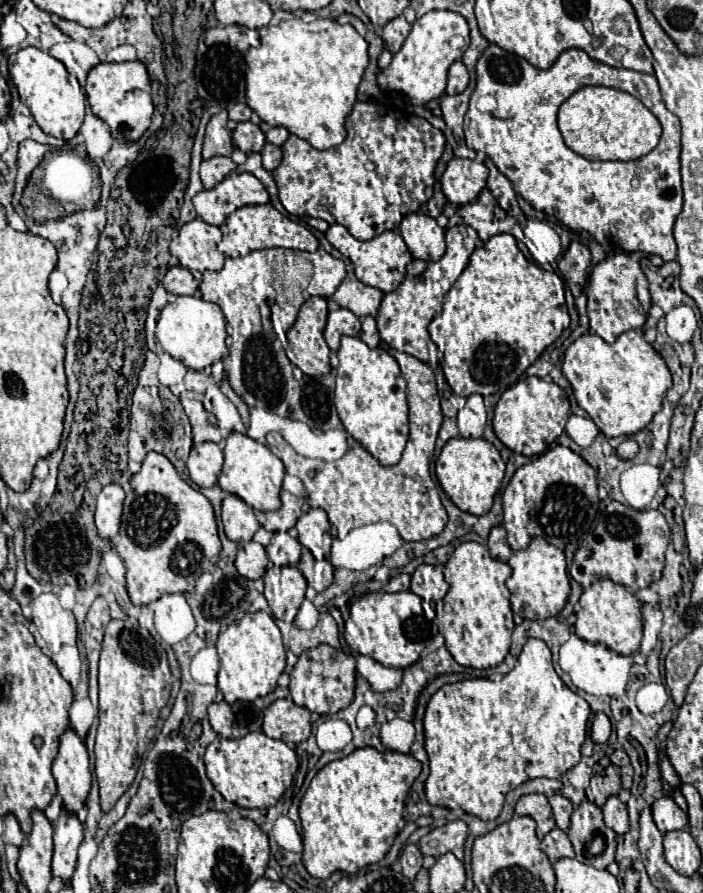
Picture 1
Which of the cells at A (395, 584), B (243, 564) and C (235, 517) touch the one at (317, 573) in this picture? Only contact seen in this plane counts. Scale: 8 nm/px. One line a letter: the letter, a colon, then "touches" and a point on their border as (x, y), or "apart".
A: apart
B: apart
C: apart

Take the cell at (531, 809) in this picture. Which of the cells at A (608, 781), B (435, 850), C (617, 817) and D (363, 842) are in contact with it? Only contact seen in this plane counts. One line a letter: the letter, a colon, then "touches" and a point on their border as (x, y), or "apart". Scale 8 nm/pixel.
A: apart
B: apart
C: apart
D: apart

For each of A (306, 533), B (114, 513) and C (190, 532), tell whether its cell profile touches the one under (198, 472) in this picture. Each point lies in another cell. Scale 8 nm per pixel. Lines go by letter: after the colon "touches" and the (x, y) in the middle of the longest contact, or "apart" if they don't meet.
A: apart
B: apart
C: touches (194, 485)

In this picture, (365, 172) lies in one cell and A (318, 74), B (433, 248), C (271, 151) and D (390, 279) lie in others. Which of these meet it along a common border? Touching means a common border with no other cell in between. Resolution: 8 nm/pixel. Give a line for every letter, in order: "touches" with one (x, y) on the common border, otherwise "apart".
A: touches (333, 145)
B: touches (406, 215)
C: touches (281, 160)
D: touches (361, 239)

